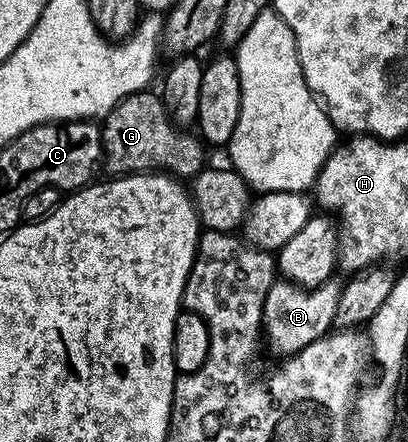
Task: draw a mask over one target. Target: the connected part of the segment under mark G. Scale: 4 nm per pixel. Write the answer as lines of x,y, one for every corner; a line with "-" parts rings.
152,92
132,93
103,118
100,131
104,144
103,168
108,168
112,175
163,171
177,179
197,177
206,168
205,142
195,132
178,132
166,111
163,96

